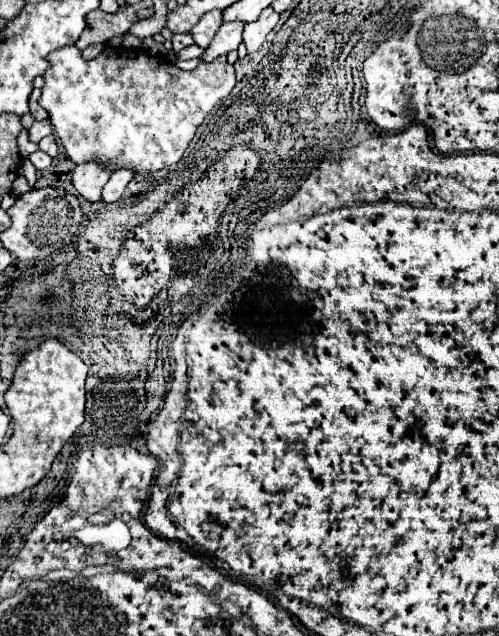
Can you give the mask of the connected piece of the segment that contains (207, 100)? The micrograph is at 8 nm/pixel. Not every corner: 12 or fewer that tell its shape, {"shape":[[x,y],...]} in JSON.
{"shape":[[105,48],[47,54],[39,104],[75,164],[177,164],[237,82]]}

